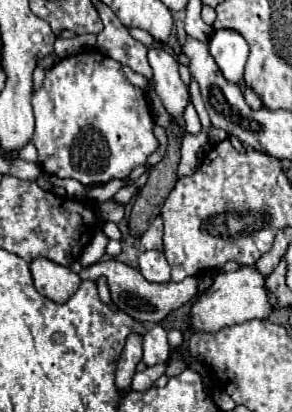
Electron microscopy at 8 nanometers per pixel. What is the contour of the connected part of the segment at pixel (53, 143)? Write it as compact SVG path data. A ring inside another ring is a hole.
M93 49L65 57L45 71L43 87L33 93L33 113L35 133L31 143L39 153L37 163L41 169L57 177L77 179L87 187L127 177L135 167L143 167L159 145L153 135L153 119L145 93L125 79L121 63Z

